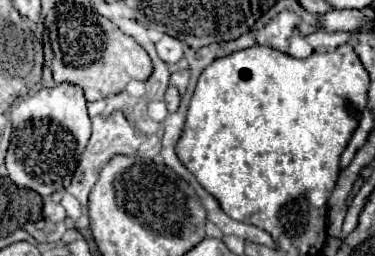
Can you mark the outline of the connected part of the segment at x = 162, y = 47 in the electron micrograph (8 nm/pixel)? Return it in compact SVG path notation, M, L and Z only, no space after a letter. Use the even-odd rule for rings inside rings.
M164 35L158 43L156 43L156 51L158 51L158 55L160 55L160 59L164 61L164 63L178 63L182 57L184 57L184 45L178 41L178 39L174 39L174 37L170 37L170 35Z

